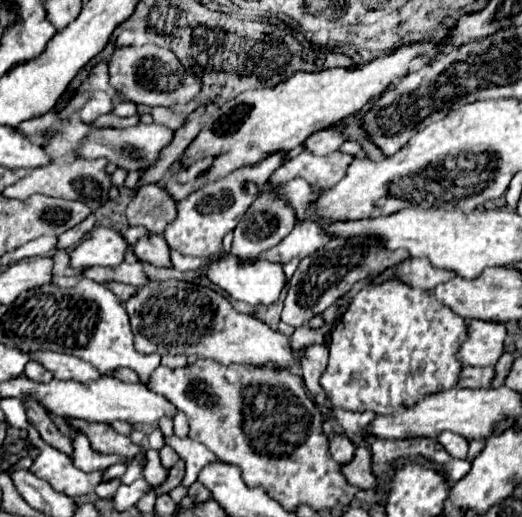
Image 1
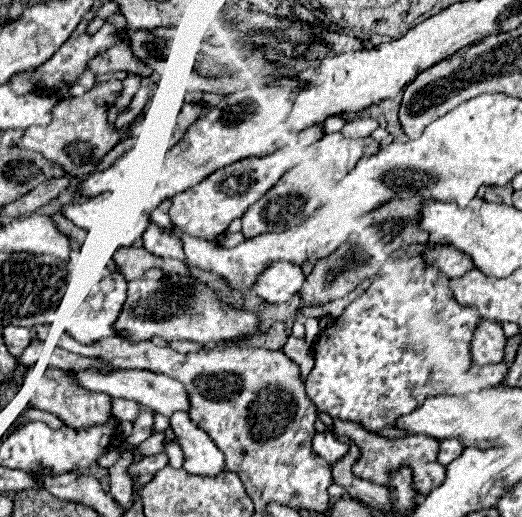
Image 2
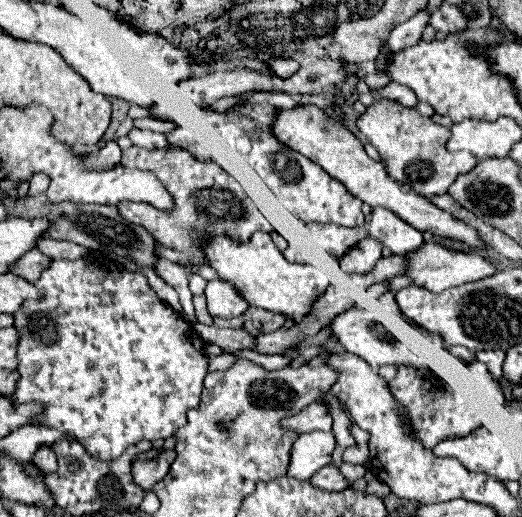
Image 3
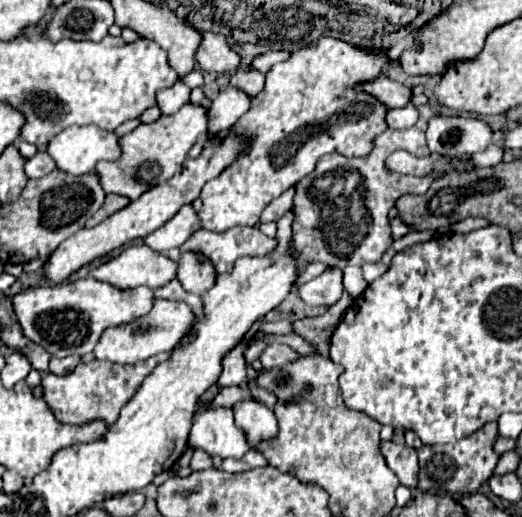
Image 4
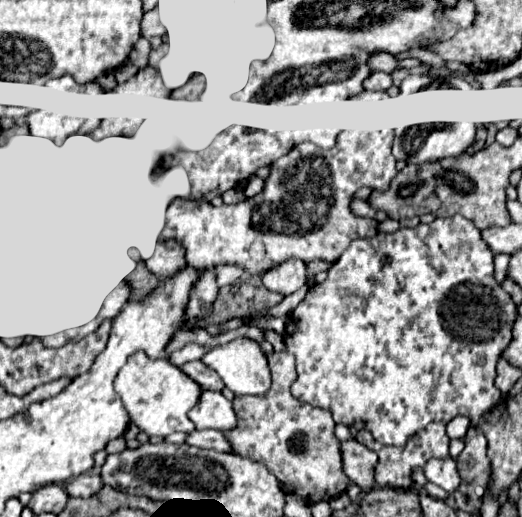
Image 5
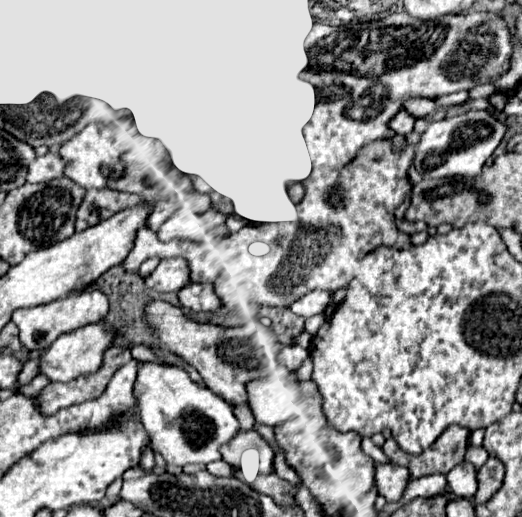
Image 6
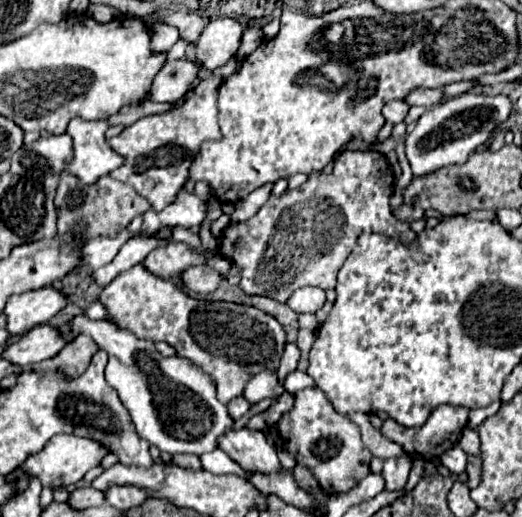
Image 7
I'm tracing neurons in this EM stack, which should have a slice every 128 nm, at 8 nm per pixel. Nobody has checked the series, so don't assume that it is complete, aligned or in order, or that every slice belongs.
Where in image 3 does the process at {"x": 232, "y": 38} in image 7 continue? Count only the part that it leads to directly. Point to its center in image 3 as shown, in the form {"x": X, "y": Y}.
{"x": 361, "y": 40}

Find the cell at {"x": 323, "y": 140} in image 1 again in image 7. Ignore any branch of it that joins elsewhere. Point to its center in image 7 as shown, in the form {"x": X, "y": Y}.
{"x": 396, "y": 111}

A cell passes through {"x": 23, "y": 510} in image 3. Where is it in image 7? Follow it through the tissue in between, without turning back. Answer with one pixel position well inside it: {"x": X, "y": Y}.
{"x": 455, "y": 459}

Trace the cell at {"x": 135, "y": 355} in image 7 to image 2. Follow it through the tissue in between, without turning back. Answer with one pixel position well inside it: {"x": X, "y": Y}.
{"x": 202, "y": 458}

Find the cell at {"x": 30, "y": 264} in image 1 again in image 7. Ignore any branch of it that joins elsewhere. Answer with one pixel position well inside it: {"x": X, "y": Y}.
{"x": 169, "y": 260}

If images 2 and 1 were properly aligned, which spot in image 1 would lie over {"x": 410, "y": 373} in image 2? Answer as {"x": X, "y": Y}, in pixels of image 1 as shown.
{"x": 414, "y": 372}

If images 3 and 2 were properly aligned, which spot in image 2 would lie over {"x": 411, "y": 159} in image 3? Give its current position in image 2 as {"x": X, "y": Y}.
{"x": 102, "y": 138}

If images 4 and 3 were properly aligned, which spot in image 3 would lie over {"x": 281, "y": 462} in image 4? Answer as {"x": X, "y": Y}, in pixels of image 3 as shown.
{"x": 266, "y": 474}

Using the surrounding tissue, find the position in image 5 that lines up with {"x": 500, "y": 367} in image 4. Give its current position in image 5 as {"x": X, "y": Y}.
{"x": 451, "y": 365}

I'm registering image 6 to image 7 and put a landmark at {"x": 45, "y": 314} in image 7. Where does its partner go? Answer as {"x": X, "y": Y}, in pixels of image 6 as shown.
{"x": 63, "y": 327}

